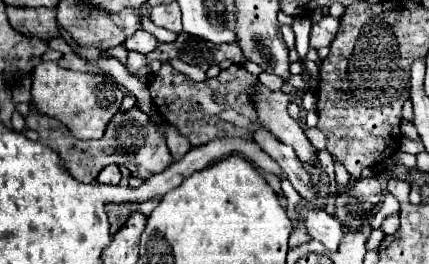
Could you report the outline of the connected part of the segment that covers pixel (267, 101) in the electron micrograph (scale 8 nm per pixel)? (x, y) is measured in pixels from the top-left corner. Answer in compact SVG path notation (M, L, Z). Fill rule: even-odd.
M262 84L256 86L256 110L260 124L268 128L276 136L276 140L292 146L302 162L314 164L318 152L302 132L300 124L286 112L288 102L290 102L288 94L272 92Z

